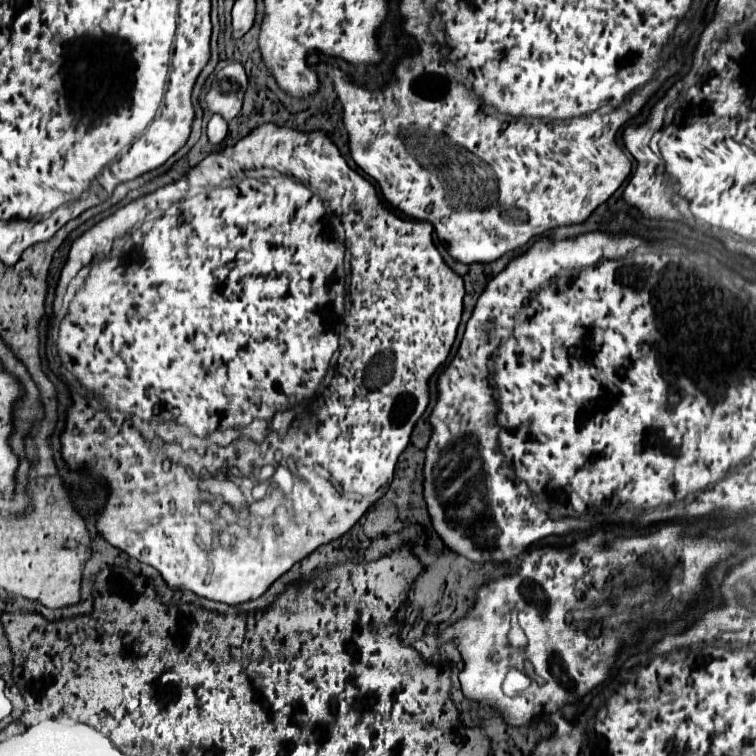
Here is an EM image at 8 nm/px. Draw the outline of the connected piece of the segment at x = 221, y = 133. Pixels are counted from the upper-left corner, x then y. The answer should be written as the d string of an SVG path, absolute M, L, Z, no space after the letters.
M217 114L211 116L211 120L207 124L207 140L209 140L209 144L217 146L225 138L225 134L227 134L227 122Z

